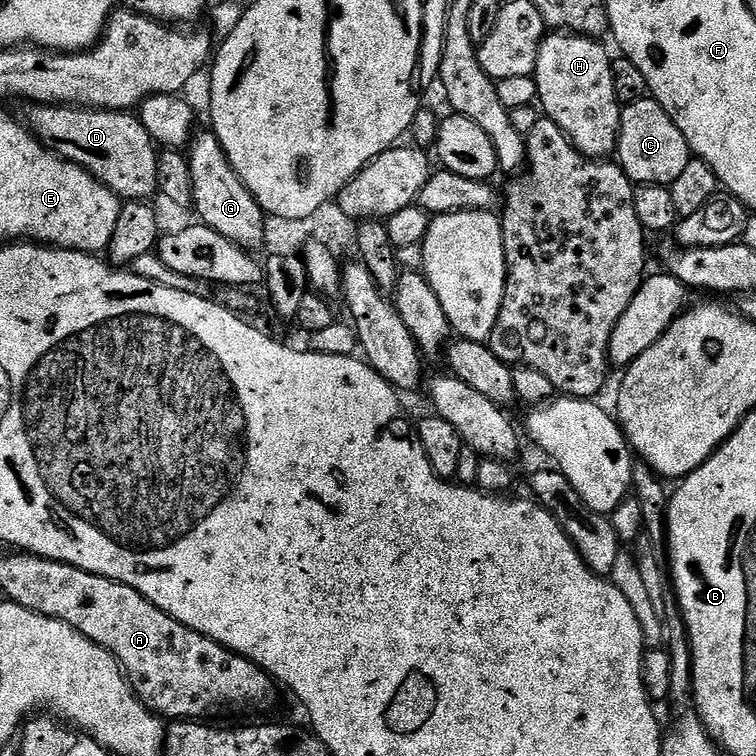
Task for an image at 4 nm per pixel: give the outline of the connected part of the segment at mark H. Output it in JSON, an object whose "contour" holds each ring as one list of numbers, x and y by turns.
{"contour":[[588,34,545,35,534,73,536,95,543,115,566,133,583,156,608,158,620,140,622,105,614,90,613,57,592,39,596,38]]}

